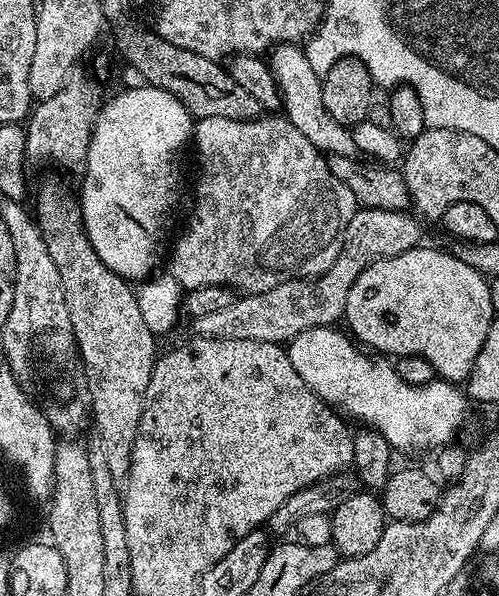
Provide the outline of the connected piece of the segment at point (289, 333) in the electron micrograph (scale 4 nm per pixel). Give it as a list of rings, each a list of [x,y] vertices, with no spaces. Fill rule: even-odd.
[[[357,208],[344,233],[342,251],[338,259],[321,277],[287,281],[265,293],[237,296],[222,311],[195,318],[191,322],[192,333],[202,337],[226,339],[258,339],[275,345],[293,341],[302,331],[310,331],[323,325],[335,326],[346,311],[346,299],[350,287],[362,271],[379,257],[397,257],[417,248],[420,241],[420,225],[408,211],[382,211]]]

